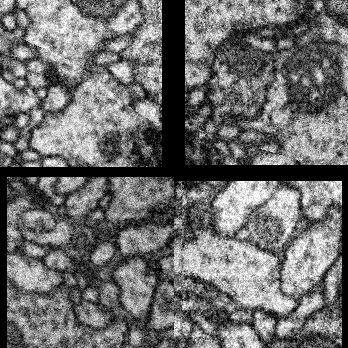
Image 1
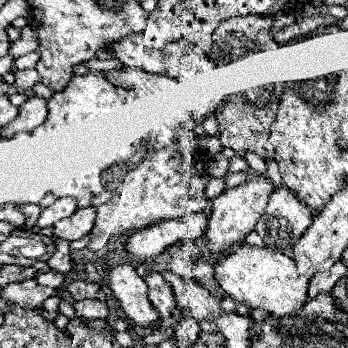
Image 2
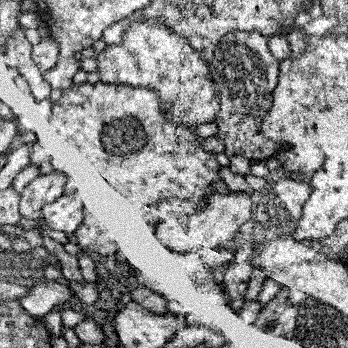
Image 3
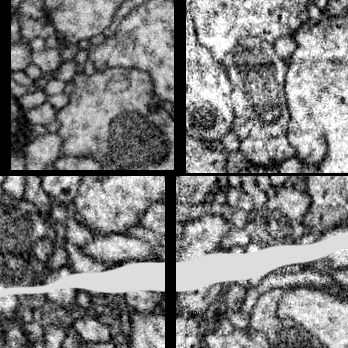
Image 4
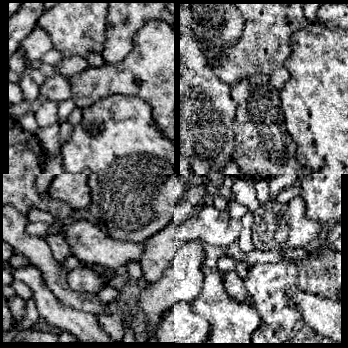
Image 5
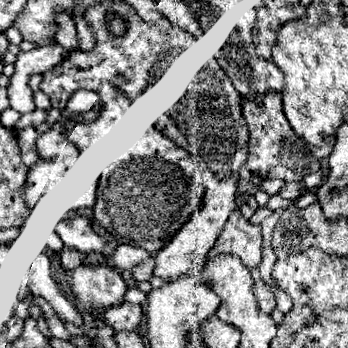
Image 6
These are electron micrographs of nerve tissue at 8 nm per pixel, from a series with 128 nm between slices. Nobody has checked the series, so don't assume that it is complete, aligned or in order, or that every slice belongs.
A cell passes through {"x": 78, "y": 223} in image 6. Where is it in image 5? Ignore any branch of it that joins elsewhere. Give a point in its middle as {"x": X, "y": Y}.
{"x": 88, "y": 243}

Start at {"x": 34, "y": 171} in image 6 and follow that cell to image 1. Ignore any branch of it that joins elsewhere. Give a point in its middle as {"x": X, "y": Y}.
{"x": 80, "y": 205}

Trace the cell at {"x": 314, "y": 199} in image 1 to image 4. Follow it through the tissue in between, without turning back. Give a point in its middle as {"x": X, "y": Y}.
{"x": 330, "y": 83}

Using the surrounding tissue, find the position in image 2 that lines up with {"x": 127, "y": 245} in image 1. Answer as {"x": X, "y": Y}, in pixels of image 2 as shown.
{"x": 120, "y": 243}

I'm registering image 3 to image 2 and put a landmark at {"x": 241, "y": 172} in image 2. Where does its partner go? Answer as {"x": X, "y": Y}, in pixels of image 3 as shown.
{"x": 232, "y": 162}

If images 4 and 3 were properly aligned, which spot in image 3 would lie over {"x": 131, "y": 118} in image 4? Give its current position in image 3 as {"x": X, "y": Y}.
{"x": 120, "y": 136}

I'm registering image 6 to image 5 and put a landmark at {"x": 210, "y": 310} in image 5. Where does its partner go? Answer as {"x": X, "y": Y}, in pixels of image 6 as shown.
{"x": 232, "y": 316}

